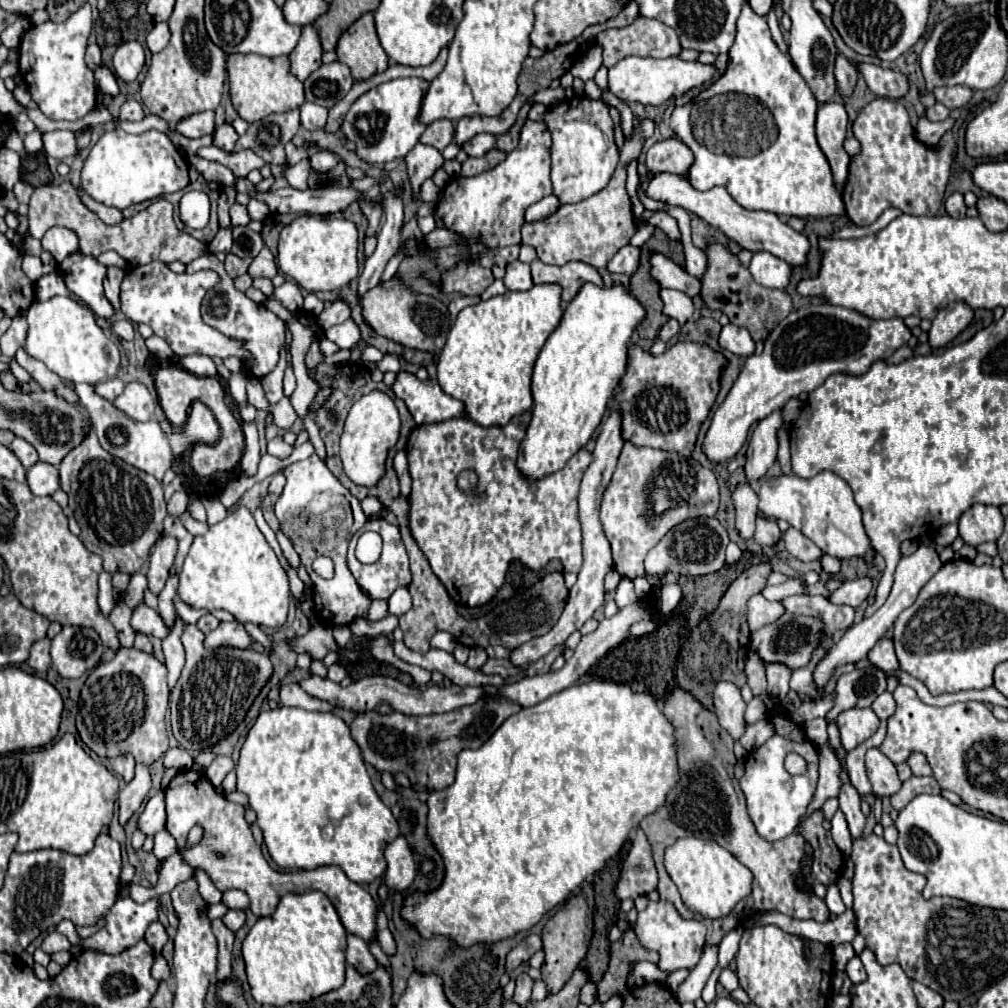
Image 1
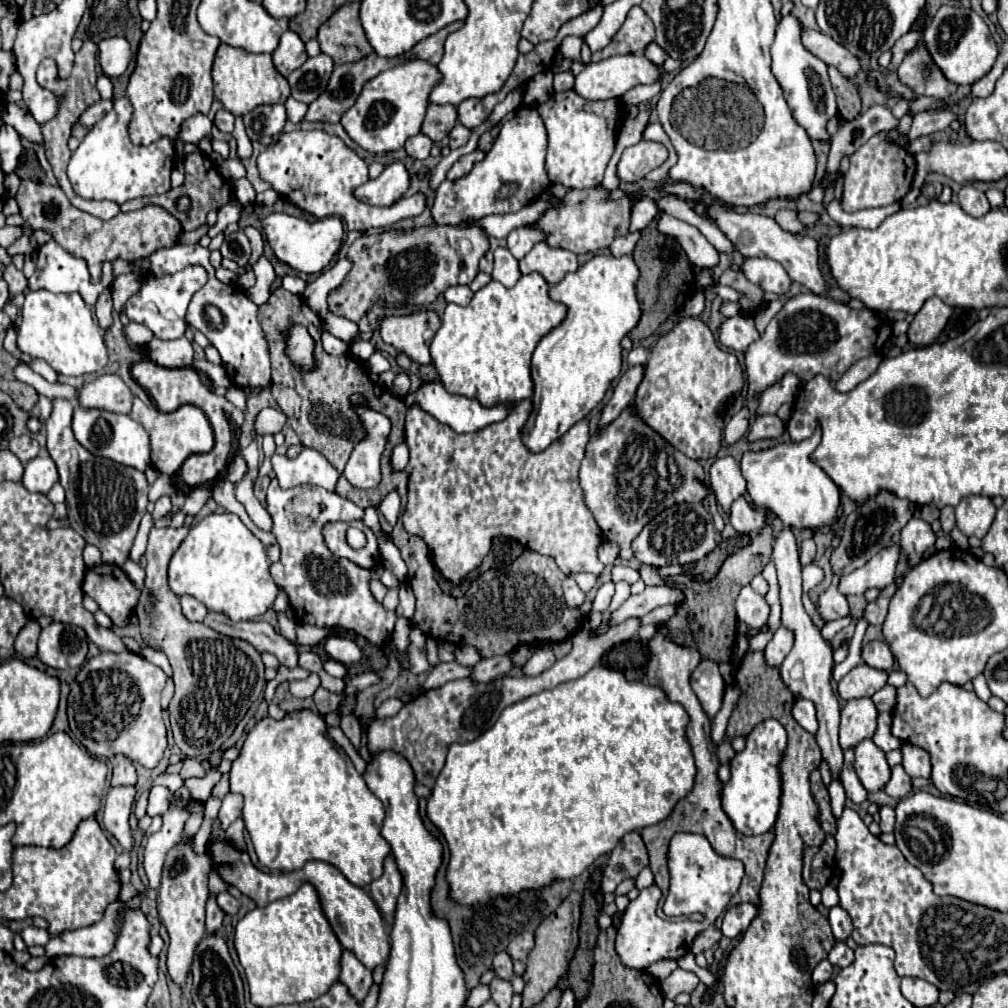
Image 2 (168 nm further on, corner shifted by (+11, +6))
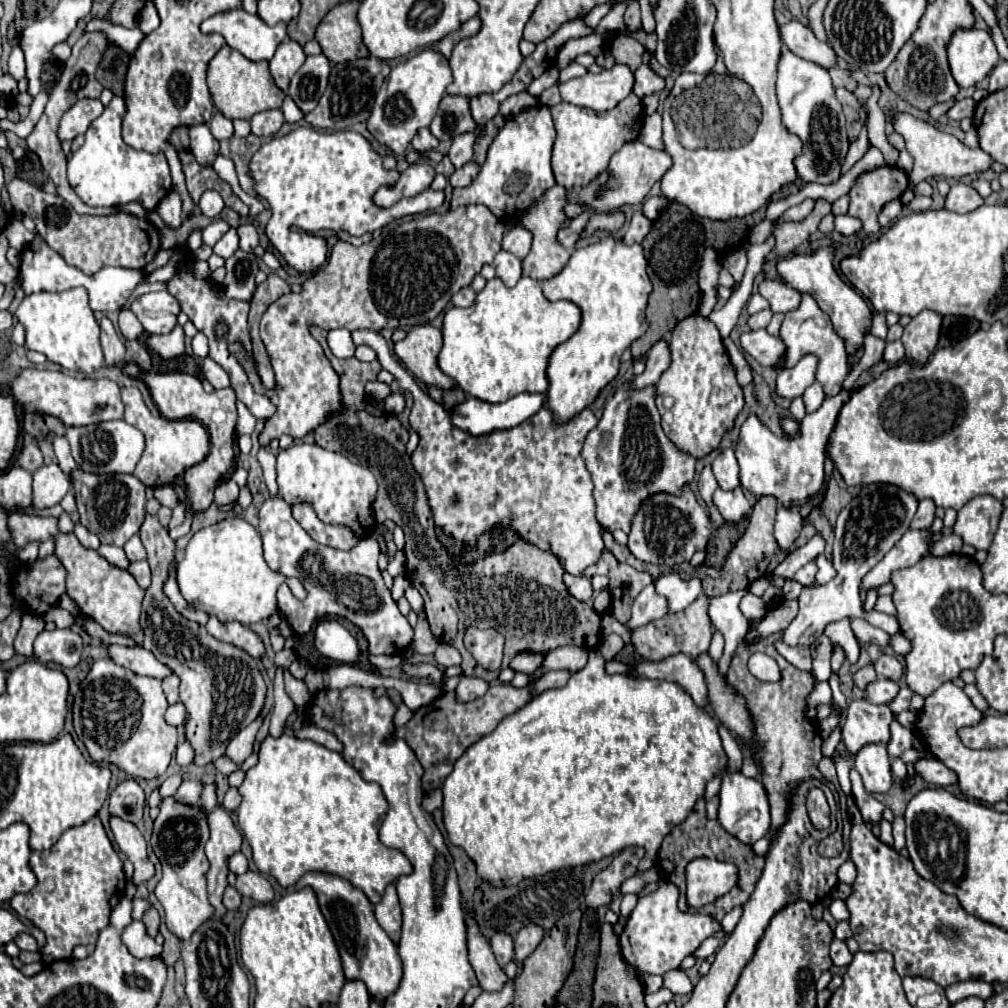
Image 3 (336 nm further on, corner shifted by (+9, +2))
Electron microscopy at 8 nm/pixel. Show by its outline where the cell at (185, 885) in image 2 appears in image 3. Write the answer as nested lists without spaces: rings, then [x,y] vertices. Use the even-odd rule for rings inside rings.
[[[173,797],[161,803],[161,813],[155,819],[151,847],[163,865],[163,879],[159,881],[155,895],[165,909],[167,927],[179,937],[187,939],[207,919],[213,917],[213,905],[207,893],[209,861],[205,857],[205,843],[209,839],[207,813],[201,805],[179,805]]]

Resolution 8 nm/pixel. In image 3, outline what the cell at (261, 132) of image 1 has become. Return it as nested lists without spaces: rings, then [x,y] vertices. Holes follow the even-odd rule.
[[[281,109],[261,111],[251,119],[251,131],[257,137],[273,137],[281,129],[281,125],[283,125]]]

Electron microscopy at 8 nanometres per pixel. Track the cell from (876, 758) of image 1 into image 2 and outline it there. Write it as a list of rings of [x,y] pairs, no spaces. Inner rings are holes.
[[[865,739],[855,747],[855,771],[869,793],[881,791],[891,777],[885,753],[871,739]]]

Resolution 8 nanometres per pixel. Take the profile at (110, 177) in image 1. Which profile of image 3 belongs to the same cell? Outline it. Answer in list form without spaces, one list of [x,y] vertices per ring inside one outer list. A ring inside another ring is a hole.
[[[113,97],[105,111],[91,121],[85,131],[85,143],[67,161],[67,179],[79,199],[91,207],[117,207],[129,201],[139,201],[145,209],[155,209],[157,203],[171,191],[169,165],[163,153],[143,153],[131,149],[121,139],[121,119],[125,115],[123,97]]]

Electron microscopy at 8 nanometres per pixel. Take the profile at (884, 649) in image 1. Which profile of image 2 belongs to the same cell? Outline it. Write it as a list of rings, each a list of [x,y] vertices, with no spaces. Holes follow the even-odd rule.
[[[869,641],[863,645],[863,663],[867,663],[873,669],[891,671],[893,669],[893,655],[883,641]]]

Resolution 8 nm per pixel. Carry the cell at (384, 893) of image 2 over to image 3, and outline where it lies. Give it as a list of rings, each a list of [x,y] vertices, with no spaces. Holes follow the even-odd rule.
[[[389,885],[381,903],[375,905],[375,917],[393,943],[399,943],[401,937],[401,907],[397,899],[395,885]]]

